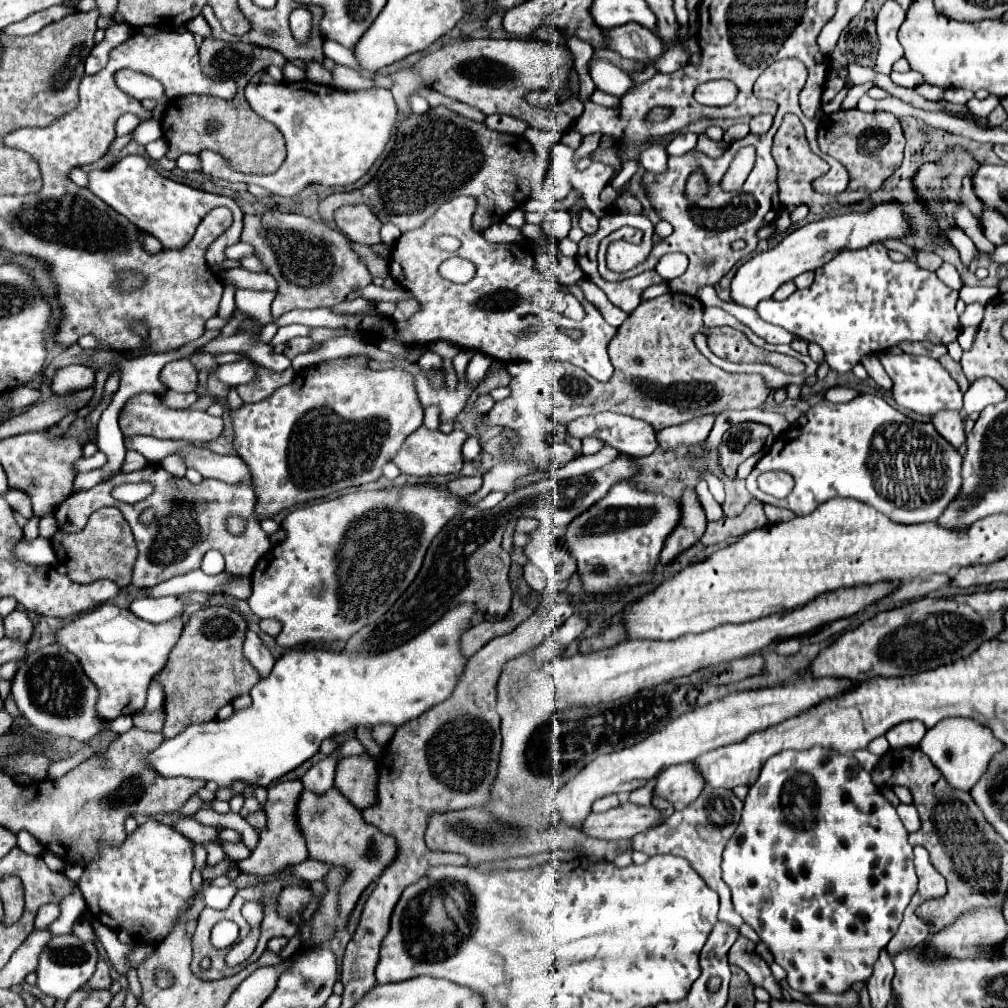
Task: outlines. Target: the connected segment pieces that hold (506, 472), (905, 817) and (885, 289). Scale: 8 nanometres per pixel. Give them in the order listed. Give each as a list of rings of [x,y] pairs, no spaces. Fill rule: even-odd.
[[[500,463],[490,473],[484,475],[482,487],[474,495],[470,495],[466,501],[468,503],[476,503],[476,501],[484,499],[492,491],[504,491],[504,493],[508,491],[510,493],[514,489],[514,481],[518,477],[522,477],[522,475],[532,473],[532,471],[534,471],[534,467],[532,465],[524,465],[524,463]]]
[[[898,805],[896,811],[898,811],[898,817],[904,823],[904,827],[906,827],[908,833],[920,829],[920,819],[918,819],[918,813],[916,813],[914,805]]]
[[[876,243],[858,251],[850,251],[850,249],[840,251],[840,255],[832,259],[832,263],[816,269],[816,279],[810,285],[810,289],[798,289],[784,301],[764,299],[758,303],[756,311],[764,321],[784,327],[786,331],[810,343],[820,345],[824,349],[826,363],[830,365],[830,369],[838,373],[846,373],[852,371],[852,367],[860,363],[864,355],[888,351],[900,341],[932,341],[936,345],[948,345],[960,333],[960,321],[954,309],[956,301],[958,301],[958,291],[944,285],[936,277],[936,273],[918,267],[910,259],[902,263],[894,263],[888,257],[886,247],[882,243]]]

